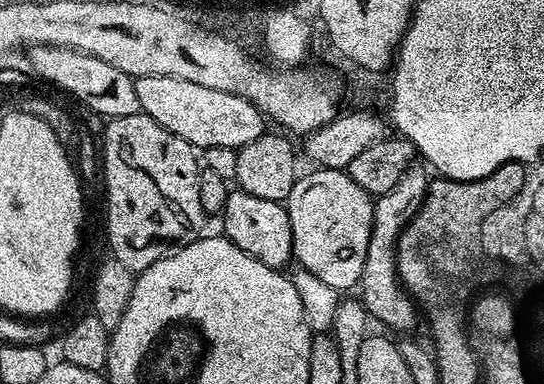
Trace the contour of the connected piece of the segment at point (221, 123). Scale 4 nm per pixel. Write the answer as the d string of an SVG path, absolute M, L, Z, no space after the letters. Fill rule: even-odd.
M140 77L134 79L136 97L142 106L141 114L152 117L164 129L184 137L195 149L224 145L235 149L256 141L264 134L264 116L244 97L208 89L193 81L180 81L180 77Z

